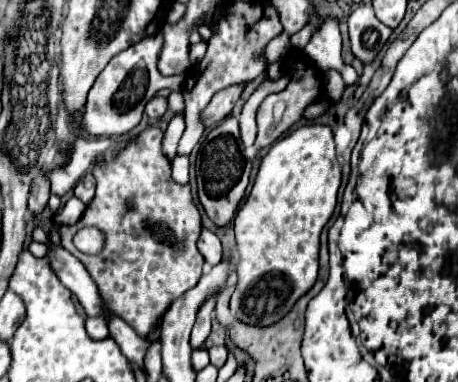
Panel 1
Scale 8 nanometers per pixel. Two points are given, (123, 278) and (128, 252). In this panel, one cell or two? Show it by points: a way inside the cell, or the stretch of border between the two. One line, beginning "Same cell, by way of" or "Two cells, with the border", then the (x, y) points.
Same cell, by way of (118, 278)

